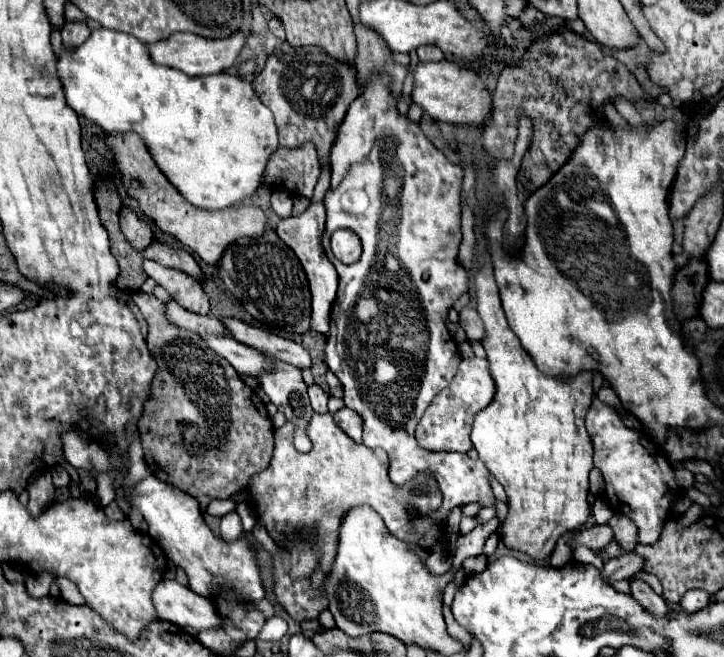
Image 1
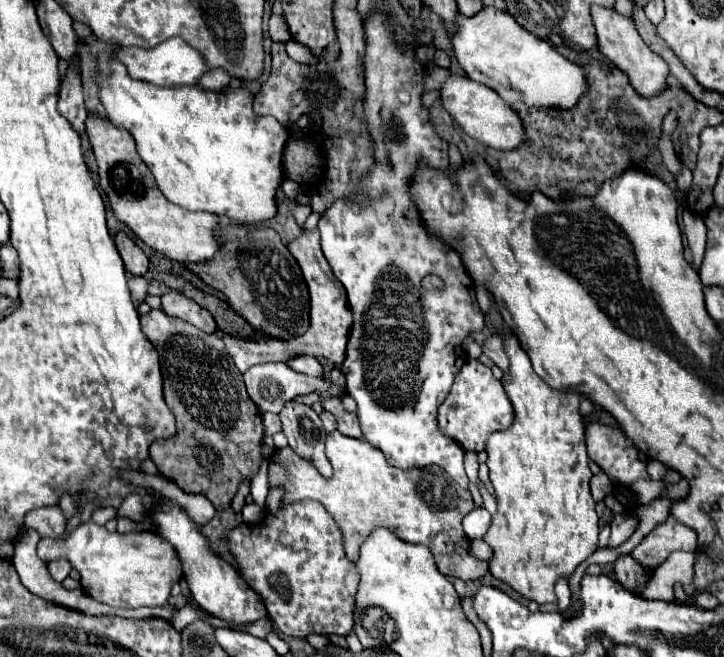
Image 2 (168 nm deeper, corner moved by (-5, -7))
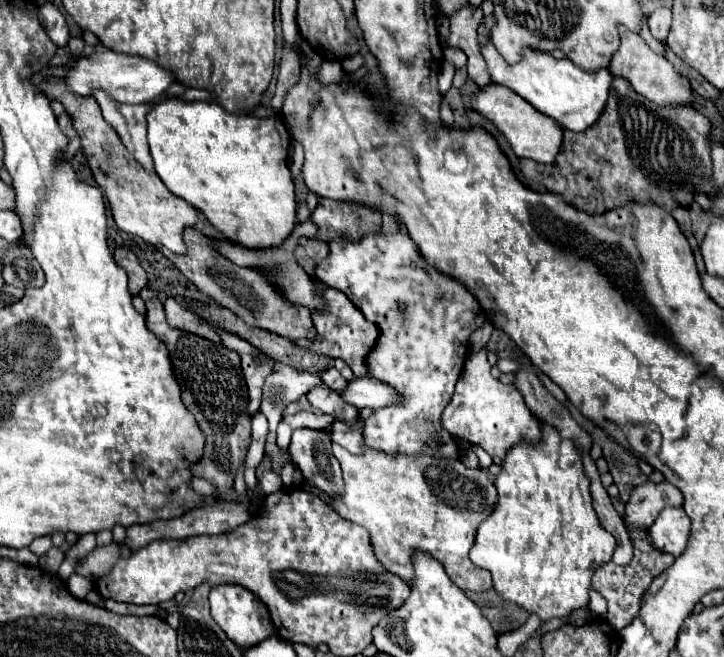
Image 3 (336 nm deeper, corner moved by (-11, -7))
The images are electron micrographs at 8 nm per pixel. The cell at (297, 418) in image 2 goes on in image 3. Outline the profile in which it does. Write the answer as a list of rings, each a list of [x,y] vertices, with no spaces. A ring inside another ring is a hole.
[[[298,428],[288,448],[292,462],[302,470],[304,478],[328,498],[336,500],[344,494],[342,470],[332,454],[332,440],[324,430]]]

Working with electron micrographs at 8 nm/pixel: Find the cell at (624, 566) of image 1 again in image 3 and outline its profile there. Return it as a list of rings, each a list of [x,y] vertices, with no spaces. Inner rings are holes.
[[[664,508],[650,526],[650,536],[660,550],[678,556],[688,544],[690,518],[682,508]]]

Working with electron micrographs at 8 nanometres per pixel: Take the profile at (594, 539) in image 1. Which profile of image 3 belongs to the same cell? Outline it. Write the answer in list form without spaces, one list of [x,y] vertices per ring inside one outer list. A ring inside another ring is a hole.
[[[644,482],[636,486],[626,504],[626,518],[632,526],[652,526],[662,508],[682,506],[682,494],[676,486],[668,482]]]

